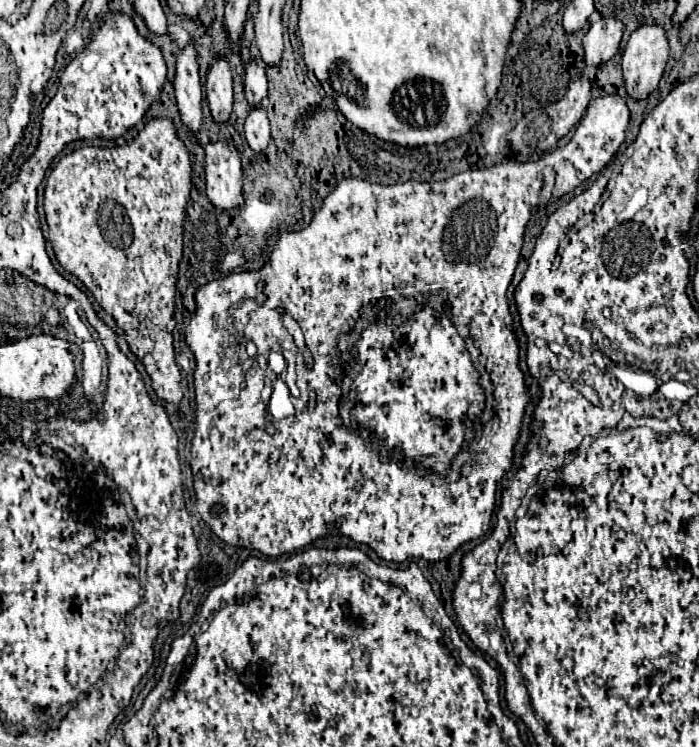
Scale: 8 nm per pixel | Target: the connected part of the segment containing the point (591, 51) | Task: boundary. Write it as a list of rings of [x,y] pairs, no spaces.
[[[601,17],[589,27],[583,37],[583,61],[589,67],[599,67],[615,57],[623,35],[623,23],[613,17]]]

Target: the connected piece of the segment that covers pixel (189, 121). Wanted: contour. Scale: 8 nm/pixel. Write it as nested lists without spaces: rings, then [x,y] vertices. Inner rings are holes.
[[[187,47],[177,57],[177,75],[175,75],[175,101],[181,113],[183,125],[195,135],[195,141],[201,145],[197,133],[203,129],[201,123],[201,81],[199,65],[195,59],[195,49]]]

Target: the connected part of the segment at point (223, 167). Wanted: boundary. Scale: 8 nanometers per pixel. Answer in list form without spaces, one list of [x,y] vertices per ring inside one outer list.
[[[225,141],[205,145],[207,165],[207,197],[219,211],[231,211],[241,207],[243,175],[239,153]]]

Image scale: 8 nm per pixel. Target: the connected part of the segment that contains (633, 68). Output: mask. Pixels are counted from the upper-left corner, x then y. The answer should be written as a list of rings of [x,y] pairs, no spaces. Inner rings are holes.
[[[643,25],[631,35],[631,39],[629,39],[629,43],[627,43],[625,51],[623,51],[623,59],[621,59],[625,89],[627,89],[627,95],[631,99],[635,99],[635,101],[647,99],[647,95],[657,89],[659,79],[661,79],[663,69],[665,69],[665,63],[667,63],[667,57],[669,57],[669,45],[667,45],[663,27]]]

